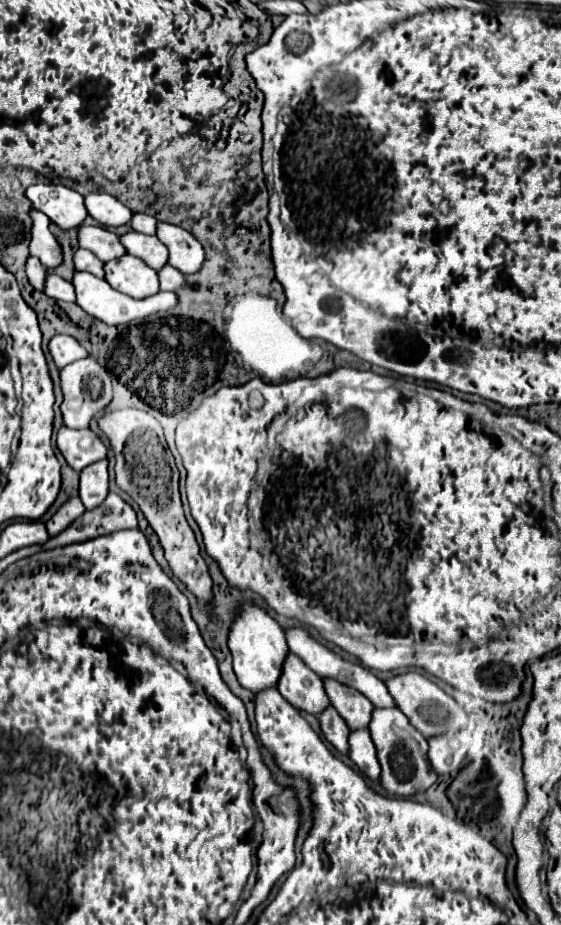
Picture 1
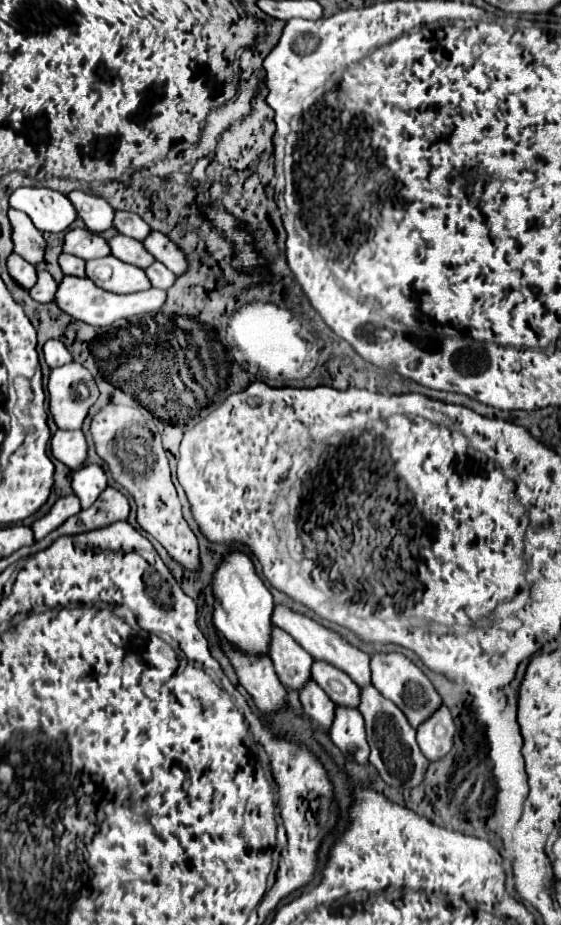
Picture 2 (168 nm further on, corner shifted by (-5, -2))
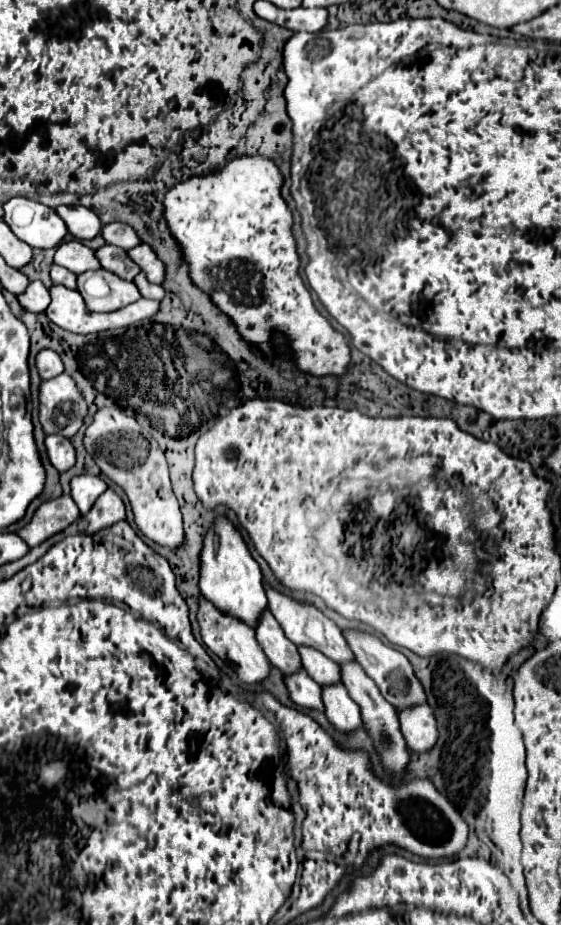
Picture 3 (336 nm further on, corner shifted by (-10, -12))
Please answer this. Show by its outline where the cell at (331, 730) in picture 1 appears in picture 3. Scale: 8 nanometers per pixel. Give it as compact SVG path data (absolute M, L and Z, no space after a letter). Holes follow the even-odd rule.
M296 670L294 674L284 676L284 682L286 682L286 688L288 688L294 704L324 712L324 704L322 704L322 696L320 696L322 690L304 670Z

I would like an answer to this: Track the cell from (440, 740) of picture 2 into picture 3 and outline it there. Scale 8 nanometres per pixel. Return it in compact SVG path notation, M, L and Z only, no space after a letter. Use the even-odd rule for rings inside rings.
M418 704L414 708L398 710L398 720L402 736L406 736L406 744L414 752L426 752L436 744L438 730L432 708L428 704Z

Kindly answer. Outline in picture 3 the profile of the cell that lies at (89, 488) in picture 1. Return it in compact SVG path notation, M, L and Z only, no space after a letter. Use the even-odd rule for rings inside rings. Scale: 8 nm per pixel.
M80 474L70 480L70 496L74 498L80 514L86 514L96 498L106 490L108 486L104 484L102 478L90 476L90 474Z

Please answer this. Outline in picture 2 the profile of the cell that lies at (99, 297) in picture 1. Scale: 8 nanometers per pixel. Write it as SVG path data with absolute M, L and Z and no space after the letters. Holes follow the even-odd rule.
M65 276L63 282L59 284L55 300L57 300L57 306L63 312L71 314L75 320L83 320L83 322L87 322L91 326L111 326L119 318L131 318L133 314L143 314L143 312L159 310L165 304L165 300L167 300L167 292L151 288L147 292L137 292L137 294L121 296L121 294L105 292L103 288L97 288L89 278Z

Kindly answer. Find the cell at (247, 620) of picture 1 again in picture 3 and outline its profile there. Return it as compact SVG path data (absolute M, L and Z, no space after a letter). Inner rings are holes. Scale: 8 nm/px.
M218 516L212 524L210 530L204 534L204 544L202 544L202 558L200 558L200 592L214 602L222 612L232 614L234 618L240 618L248 626L256 626L260 614L268 608L266 592L262 588L262 572L258 562L250 556L248 546L240 532L234 528L234 524Z

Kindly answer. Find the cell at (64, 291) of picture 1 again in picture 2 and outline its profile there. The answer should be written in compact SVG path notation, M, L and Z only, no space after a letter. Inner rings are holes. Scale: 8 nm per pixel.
M41 270L37 284L33 286L33 290L29 290L29 294L37 302L53 302L53 294L57 294L57 282L49 272Z

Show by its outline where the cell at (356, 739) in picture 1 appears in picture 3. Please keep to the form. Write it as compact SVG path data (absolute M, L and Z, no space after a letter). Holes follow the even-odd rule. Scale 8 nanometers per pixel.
M330 684L322 686L322 702L324 702L324 714L326 718L338 728L338 730L356 730L362 726L360 718L360 706L350 698L344 684Z

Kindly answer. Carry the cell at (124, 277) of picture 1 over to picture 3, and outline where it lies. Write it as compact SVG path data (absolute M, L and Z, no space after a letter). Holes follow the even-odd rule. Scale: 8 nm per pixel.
M102 268L80 274L76 278L76 290L82 294L90 312L114 312L142 298L132 282Z

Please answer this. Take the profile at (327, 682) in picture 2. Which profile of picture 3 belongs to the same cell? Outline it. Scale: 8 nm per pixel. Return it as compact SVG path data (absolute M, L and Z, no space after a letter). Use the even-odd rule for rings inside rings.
M298 646L298 652L300 652L300 658L302 658L304 670L320 686L340 682L340 666L334 660L322 656L318 650L314 650L310 646Z

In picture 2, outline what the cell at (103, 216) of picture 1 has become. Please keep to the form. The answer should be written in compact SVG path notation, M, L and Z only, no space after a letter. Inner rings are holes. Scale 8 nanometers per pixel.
M77 190L67 194L67 198L73 202L73 206L77 208L79 218L87 224L87 228L91 232L99 234L99 232L105 232L113 226L115 208L105 198L91 196L91 194L77 192Z

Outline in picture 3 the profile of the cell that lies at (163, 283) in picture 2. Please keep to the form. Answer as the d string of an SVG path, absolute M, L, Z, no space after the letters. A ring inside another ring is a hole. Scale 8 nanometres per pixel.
M142 272L132 282L138 286L142 298L152 298L152 300L162 300L164 298L164 288L158 286L158 284L150 284Z

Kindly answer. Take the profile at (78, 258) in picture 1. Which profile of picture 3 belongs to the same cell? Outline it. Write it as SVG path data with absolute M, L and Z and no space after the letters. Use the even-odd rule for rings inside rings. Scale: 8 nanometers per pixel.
M52 264L50 266L50 280L52 284L62 284L66 288L76 288L76 276L70 274L66 268Z

